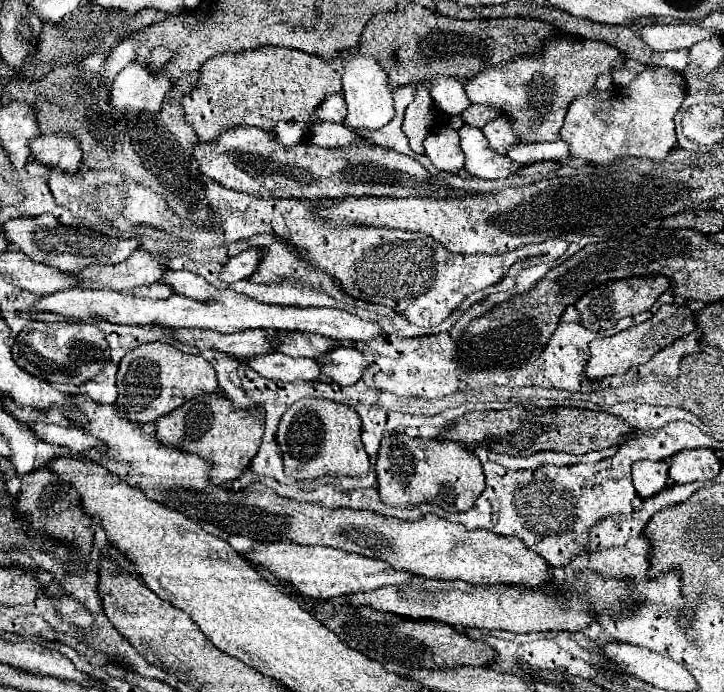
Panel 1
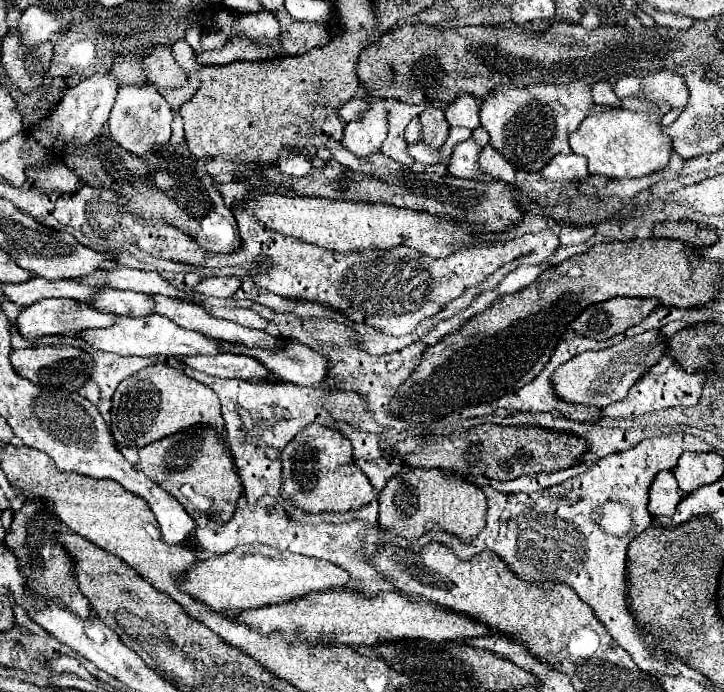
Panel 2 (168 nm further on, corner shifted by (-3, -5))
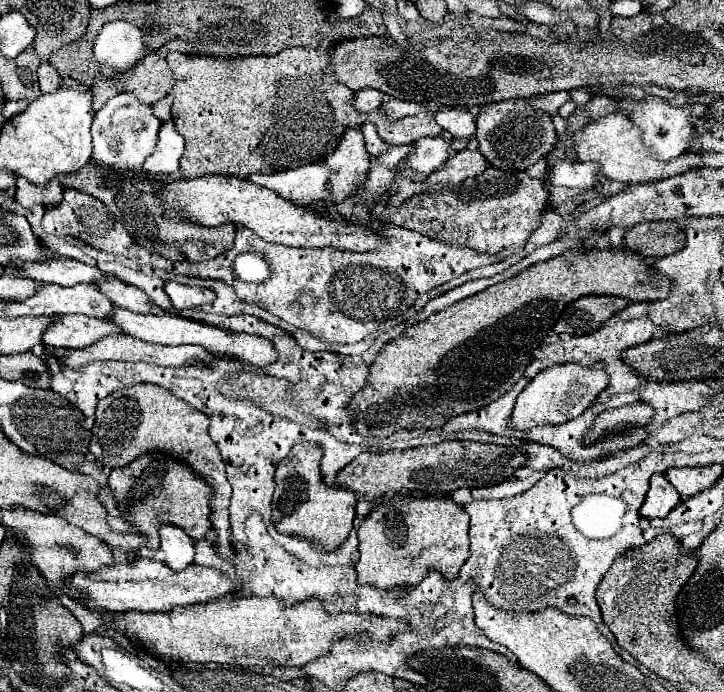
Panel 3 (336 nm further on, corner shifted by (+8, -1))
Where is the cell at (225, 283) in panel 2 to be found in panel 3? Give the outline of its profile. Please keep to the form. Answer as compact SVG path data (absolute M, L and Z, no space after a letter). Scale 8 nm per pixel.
M165 281L165 293L171 299L171 305L181 311L181 309L191 309L191 307L201 307L205 303L211 303L215 299L215 293L211 289L203 287L189 287L189 285L179 285L175 281Z

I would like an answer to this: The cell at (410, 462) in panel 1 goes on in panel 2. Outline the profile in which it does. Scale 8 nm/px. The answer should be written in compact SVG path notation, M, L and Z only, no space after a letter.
M404 467L398 475L390 477L380 491L378 503L380 527L396 531L406 539L416 539L426 531L450 531L468 543L484 529L488 511L486 495L480 487L450 471L422 467Z

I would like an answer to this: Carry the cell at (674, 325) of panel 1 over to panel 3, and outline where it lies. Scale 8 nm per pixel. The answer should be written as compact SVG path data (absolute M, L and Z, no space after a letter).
M599 363L595 367L581 365L553 365L537 373L531 383L519 393L517 403L511 413L511 427L519 431L529 431L539 425L561 425L575 417L579 417L607 387L609 377L605 375L605 367Z

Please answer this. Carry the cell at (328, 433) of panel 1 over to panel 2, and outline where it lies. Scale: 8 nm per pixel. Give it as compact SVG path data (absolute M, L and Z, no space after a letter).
M310 423L282 451L282 497L294 501L300 509L310 513L320 511L348 511L370 503L370 479L352 459L352 443L348 437L326 425Z

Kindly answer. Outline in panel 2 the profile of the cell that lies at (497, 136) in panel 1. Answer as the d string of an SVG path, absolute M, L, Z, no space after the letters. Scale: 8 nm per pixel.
M486 145L482 149L482 153L480 153L480 169L486 175L492 175L494 179L502 179L506 183L516 183L514 167L492 145Z

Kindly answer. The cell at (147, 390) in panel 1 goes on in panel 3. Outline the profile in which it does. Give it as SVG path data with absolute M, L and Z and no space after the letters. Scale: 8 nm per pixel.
M141 383L131 389L115 391L97 403L97 417L91 429L89 453L95 457L95 461L101 463L101 467L109 467L109 469L127 467L127 463L137 459L141 453L149 453L149 451L173 453L177 461L191 467L195 475L205 479L205 483L209 483L209 487L213 489L209 501L211 529L215 533L219 555L223 559L231 559L233 537L229 531L229 509L227 509L231 499L231 485L225 477L225 463L221 459L221 453L211 441L207 429L209 429L209 419L205 419L201 411L197 411L189 403L183 403L163 387Z

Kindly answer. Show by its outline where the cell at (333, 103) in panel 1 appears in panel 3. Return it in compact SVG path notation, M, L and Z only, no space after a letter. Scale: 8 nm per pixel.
M361 89L355 93L353 107L361 113L371 113L371 111L377 111L385 99L387 99L387 95L377 89Z

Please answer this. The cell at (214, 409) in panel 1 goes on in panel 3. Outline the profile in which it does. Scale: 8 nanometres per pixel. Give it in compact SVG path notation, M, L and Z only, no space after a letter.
M147 453L137 457L127 467L113 469L109 475L109 489L117 499L119 515L129 525L137 527L137 533L147 537L147 547L151 551L159 549L161 525L181 527L193 541L205 539L209 533L211 487L189 467L181 467L181 463L169 453Z

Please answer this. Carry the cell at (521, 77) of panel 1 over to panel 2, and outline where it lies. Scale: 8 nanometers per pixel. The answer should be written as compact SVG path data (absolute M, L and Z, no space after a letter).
M564 83L562 87L530 85L530 87L498 87L490 91L480 105L480 123L490 133L490 143L520 171L540 171L554 155L570 153L568 135L578 129L582 119L592 109L592 85L588 83Z

